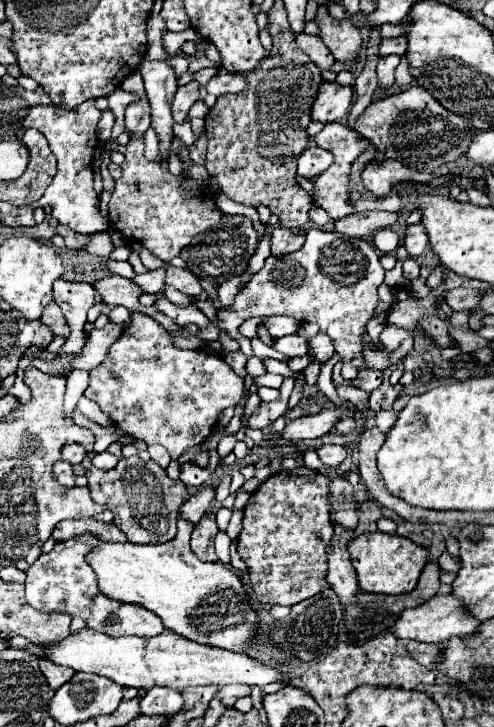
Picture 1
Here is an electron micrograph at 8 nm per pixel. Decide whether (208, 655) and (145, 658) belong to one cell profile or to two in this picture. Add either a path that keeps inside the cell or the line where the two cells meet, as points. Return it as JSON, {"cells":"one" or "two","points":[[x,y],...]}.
{"cells":"one","points":[[176,658]]}

